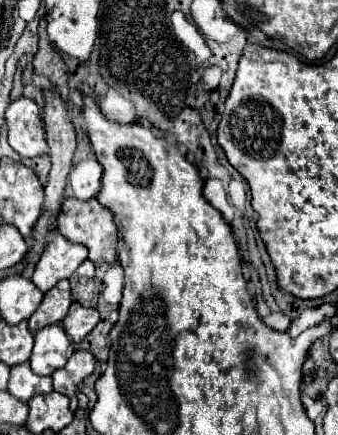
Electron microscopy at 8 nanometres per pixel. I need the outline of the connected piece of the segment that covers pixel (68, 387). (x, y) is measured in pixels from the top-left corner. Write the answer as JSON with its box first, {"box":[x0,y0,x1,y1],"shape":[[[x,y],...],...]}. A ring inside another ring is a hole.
{"box":[53,350,95,410],"shape":[[[79,350],[79,352],[73,352],[73,356],[67,360],[67,364],[63,368],[59,368],[55,374],[53,374],[53,388],[65,396],[71,398],[73,406],[71,410],[77,408],[77,400],[75,400],[75,392],[77,392],[77,386],[95,370],[95,358],[91,352],[85,352],[85,350]]]}

